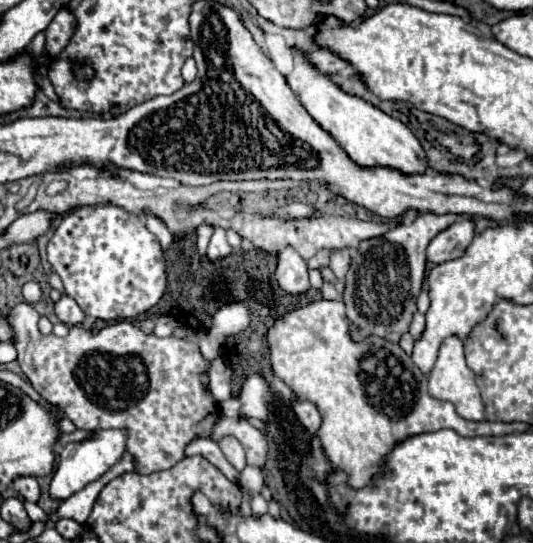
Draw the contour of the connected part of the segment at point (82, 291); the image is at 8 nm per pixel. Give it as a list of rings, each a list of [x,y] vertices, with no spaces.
[[[92,204],[82,206],[62,218],[60,226],[54,230],[48,246],[48,262],[52,270],[62,278],[64,290],[70,298],[78,302],[84,314],[98,320],[134,320],[154,308],[166,292],[166,260],[158,238],[146,228],[144,220],[136,214],[126,212],[114,204]]]

